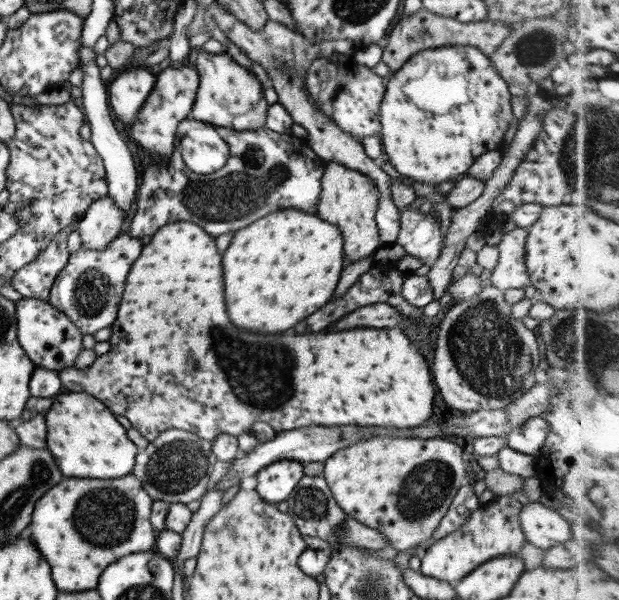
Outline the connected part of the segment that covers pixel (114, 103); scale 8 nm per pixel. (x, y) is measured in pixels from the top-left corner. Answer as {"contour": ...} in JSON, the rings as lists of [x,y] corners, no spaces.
{"contour":[[[136,67],[120,71],[107,85],[109,110],[120,129],[135,120],[154,84],[154,74]]]}

